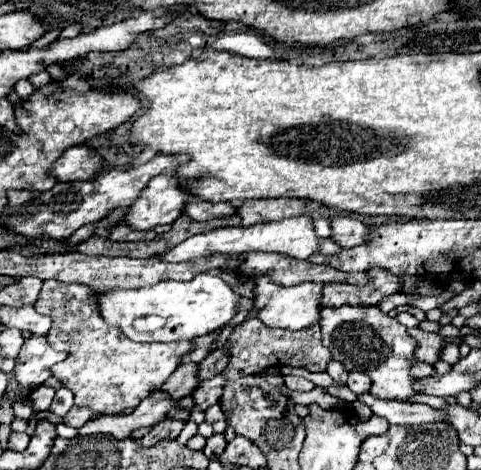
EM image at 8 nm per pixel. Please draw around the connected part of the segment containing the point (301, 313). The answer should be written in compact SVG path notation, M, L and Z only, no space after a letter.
M259 276L259 278L255 278L255 290L253 290L255 292L253 306L259 310L259 314L255 318L259 318L269 328L303 330L303 328L319 322L321 290L323 290L323 284L315 284L315 282L303 282L303 284L285 288L285 286L273 284L267 276Z

